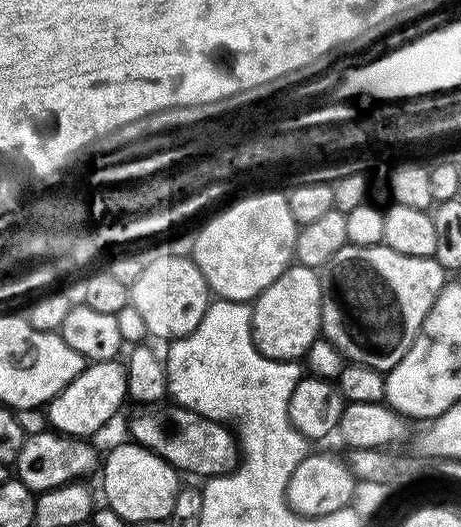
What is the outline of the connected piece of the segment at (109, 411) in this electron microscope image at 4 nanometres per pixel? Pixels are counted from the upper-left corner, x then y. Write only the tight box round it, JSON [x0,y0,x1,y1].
[46,360,127,438]

